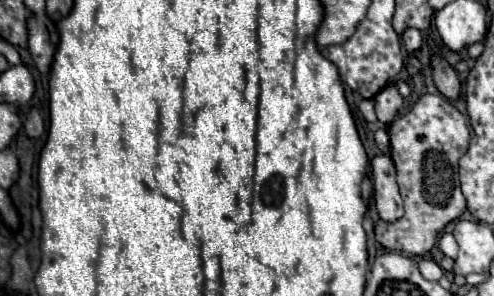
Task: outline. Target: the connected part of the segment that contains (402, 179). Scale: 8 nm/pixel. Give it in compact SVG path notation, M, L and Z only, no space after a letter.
M424 94L408 114L398 116L388 126L388 136L398 170L404 216L394 222L378 220L374 226L376 240L388 250L422 256L436 244L436 234L466 210L458 180L458 160L468 150L470 132L466 118L454 106L444 106L442 96Z

